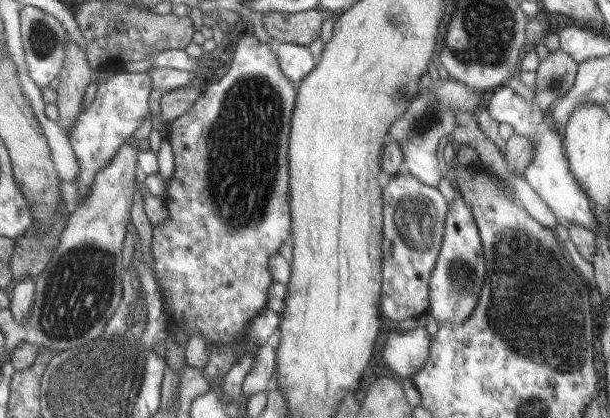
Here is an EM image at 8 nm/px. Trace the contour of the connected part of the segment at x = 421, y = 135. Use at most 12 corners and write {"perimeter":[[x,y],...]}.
{"perimeter":[[449,77],[414,95],[391,124],[409,175],[443,179],[437,145],[457,112],[477,117],[492,92]]}

